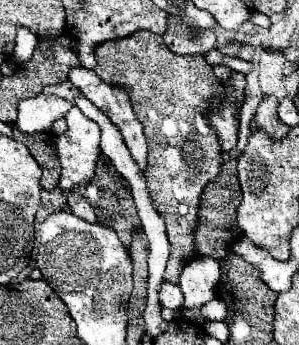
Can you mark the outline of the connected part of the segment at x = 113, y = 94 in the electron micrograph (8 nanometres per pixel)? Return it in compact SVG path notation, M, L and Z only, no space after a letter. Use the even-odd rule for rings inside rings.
M73 68L73 70L69 72L69 80L73 82L73 86L77 86L77 88L83 92L85 98L89 98L93 104L97 104L97 108L101 108L101 110L109 116L109 120L111 120L111 122L119 128L119 132L123 134L123 140L125 140L127 148L131 150L133 158L137 160L139 168L145 170L145 166L147 166L147 142L145 142L143 126L141 126L141 122L137 120L137 116L135 116L135 112L133 112L133 106L131 106L131 100L129 100L127 90L121 88L121 86L115 86L115 84L105 84L95 72L89 72L89 70L85 70L85 68Z

